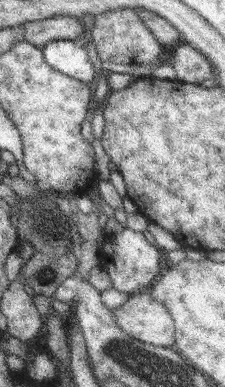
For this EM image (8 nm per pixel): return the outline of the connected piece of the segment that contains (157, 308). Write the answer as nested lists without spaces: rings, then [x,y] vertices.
[[[147,292],[131,294],[125,304],[112,311],[112,316],[130,338],[155,347],[174,346],[175,322],[167,308]]]

